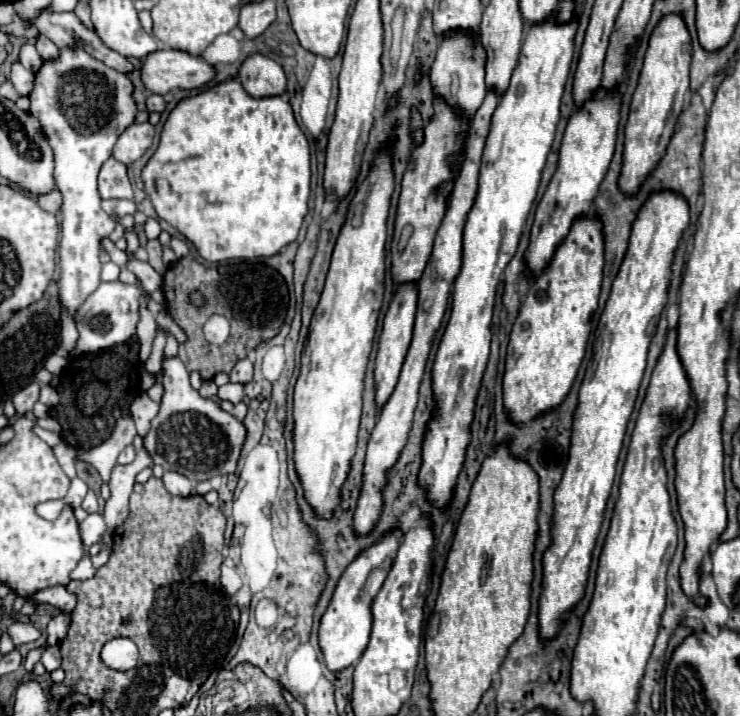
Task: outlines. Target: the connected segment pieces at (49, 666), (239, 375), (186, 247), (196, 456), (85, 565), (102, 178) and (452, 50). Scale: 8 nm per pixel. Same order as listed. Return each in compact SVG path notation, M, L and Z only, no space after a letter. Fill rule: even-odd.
M50 646L50 648L44 652L44 656L42 656L40 662L44 664L44 668L48 670L49 673L51 673L52 670L56 670L56 668L60 668L60 650L58 650L58 646Z
M242 358L242 360L232 368L230 380L232 380L232 382L242 382L242 384L246 384L246 382L252 380L252 362L250 362L250 358Z
M172 237L170 248L176 252L178 258L184 258L184 256L188 256L190 253L190 244L182 237Z
M164 358L162 368L162 384L166 392L162 396L160 412L152 420L152 428L144 438L144 446L154 462L164 466L164 470L184 474L192 482L204 482L216 474L232 474L246 440L244 424L224 412L216 400L200 396L200 392L190 386L188 370L180 358Z
M84 556L84 558L80 560L80 564L70 572L70 578L72 578L72 580L88 580L88 578L92 578L94 574L96 574L96 570L92 568L90 556Z
M108 158L98 174L98 190L102 198L132 198L132 186L126 166L116 158Z
M450 30L450 34L442 36L442 42L436 50L436 60L430 68L430 80L436 94L444 96L450 106L458 106L466 118L472 118L478 106L482 104L482 98L486 96L486 50L482 48L480 36L470 34L468 30Z

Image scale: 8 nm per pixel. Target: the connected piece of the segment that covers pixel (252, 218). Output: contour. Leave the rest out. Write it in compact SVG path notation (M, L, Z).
M250 54L242 62L242 66L238 70L238 78L224 80L224 82L212 86L212 88L202 90L200 94L194 94L194 96L188 96L188 98L180 100L176 104L176 108L170 112L170 116L168 116L164 128L162 128L160 144L158 144L156 152L152 154L152 158L148 160L148 164L142 170L144 192L152 200L156 214L162 220L166 220L168 224L172 224L174 228L178 228L196 246L198 254L204 260L208 260L208 262L220 262L220 260L232 260L232 258L258 258L258 256L274 256L274 254L278 254L278 252L284 250L286 244L296 240L298 230L300 230L300 226L304 222L304 216L308 212L308 198L310 198L310 146L308 146L308 140L306 140L304 132L296 124L296 118L294 118L290 102L282 100L282 96L280 96L280 94L286 92L286 76L284 76L282 66L278 62L274 62L272 58L266 58L262 54Z

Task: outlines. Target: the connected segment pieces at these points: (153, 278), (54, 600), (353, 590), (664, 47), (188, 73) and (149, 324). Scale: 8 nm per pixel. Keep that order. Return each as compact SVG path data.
M128 260L128 268L142 280L146 294L152 294L156 288L160 288L160 274L148 264L148 262L140 262L140 260Z
M52 586L50 590L38 590L38 594L32 594L30 598L32 602L38 602L38 604L52 604L60 612L66 612L66 614L70 614L76 606L76 596L66 592L64 586Z
M400 528L384 532L378 542L360 550L358 556L352 560L352 564L344 570L344 574L336 586L336 592L332 596L332 602L330 602L326 614L322 616L320 632L318 632L320 648L324 654L326 666L330 670L342 670L346 666L356 664L360 660L364 648L368 646L370 628L372 628L370 604L372 604L374 596L378 594L378 590L382 588L382 584L392 568L398 546L402 542L402 534L404 532Z
M666 14L666 18L662 18L662 22L658 22L658 26L650 34L644 66L630 104L626 142L624 142L624 166L620 176L620 190L624 194L638 192L648 172L652 172L652 168L660 162L660 158L666 152L666 146L676 128L676 118L684 108L686 94L690 90L688 84L690 60L692 60L692 38L686 28L686 22L682 22L678 14Z
M156 50L142 60L140 78L152 94L166 94L174 88L200 88L214 78L214 68L200 56L180 50Z
M142 300L142 310L140 310L140 322L138 322L138 340L140 340L140 362L146 362L150 356L150 348L152 348L152 340L156 334L156 322L154 316L146 310L148 300Z

